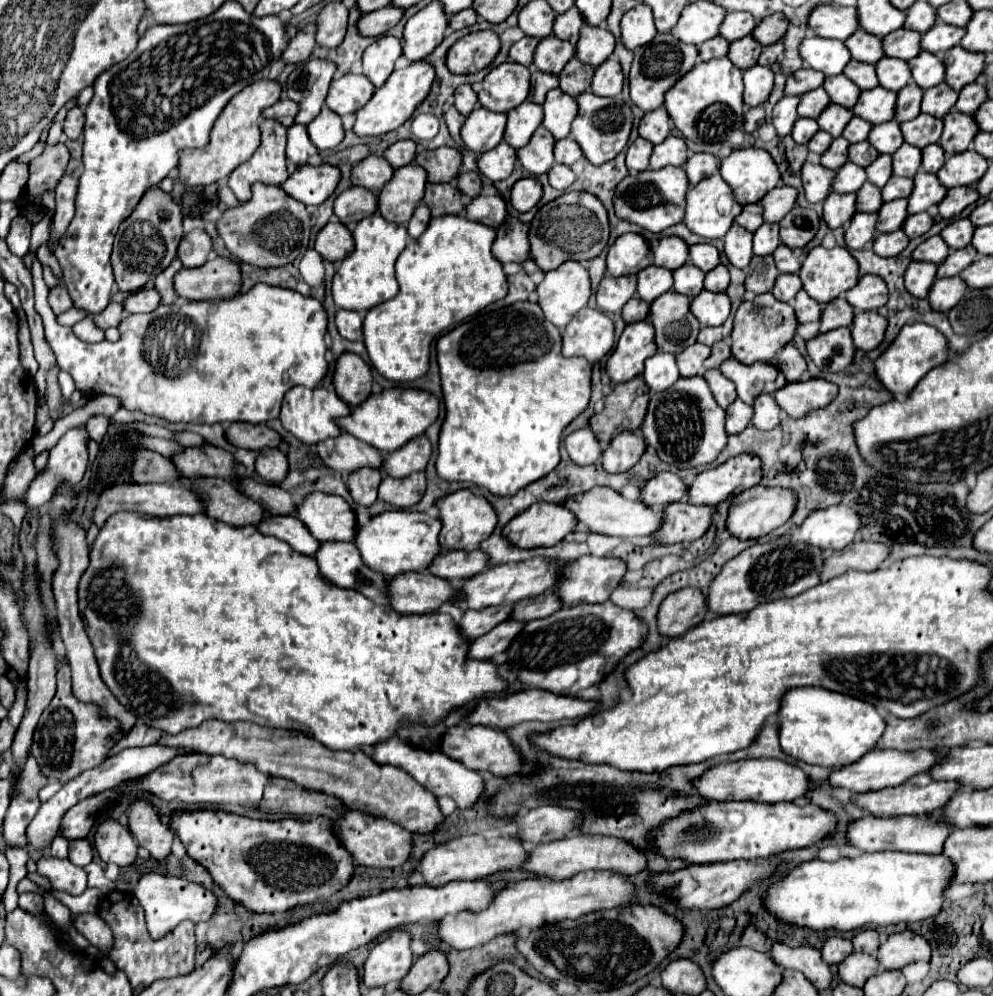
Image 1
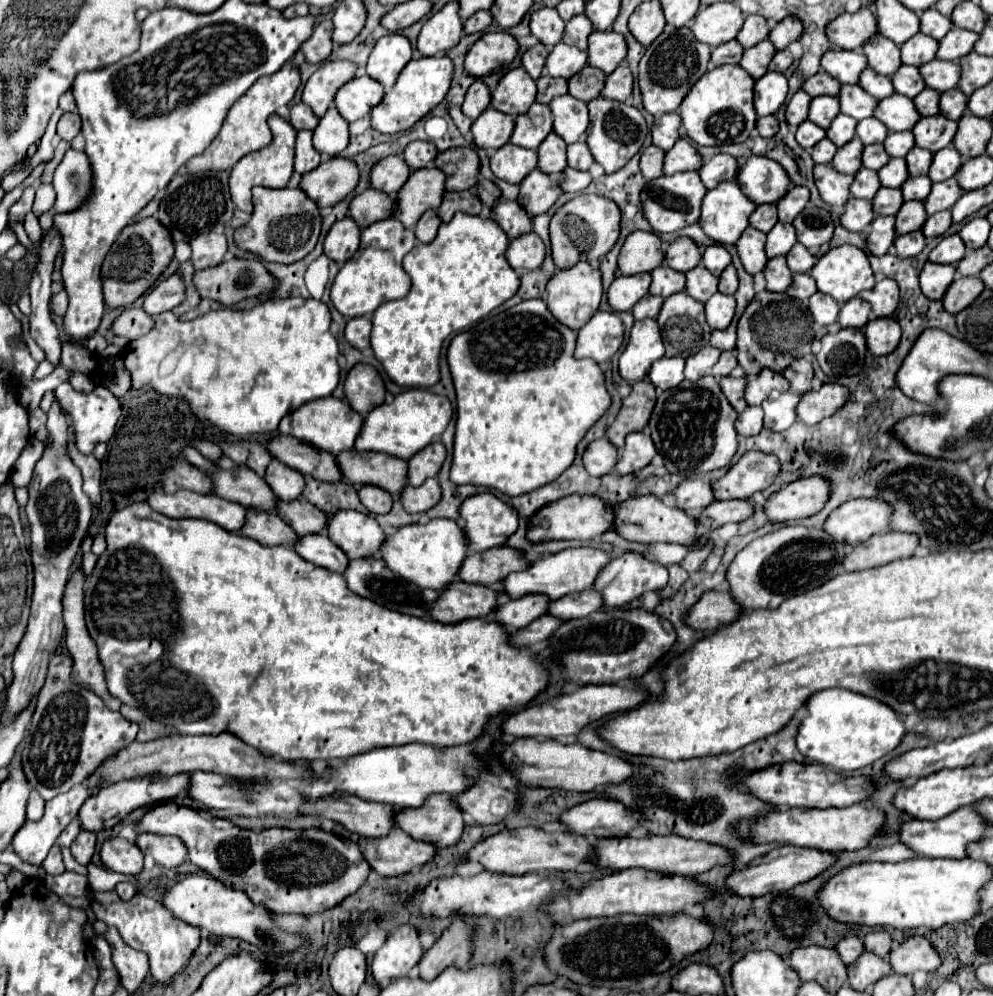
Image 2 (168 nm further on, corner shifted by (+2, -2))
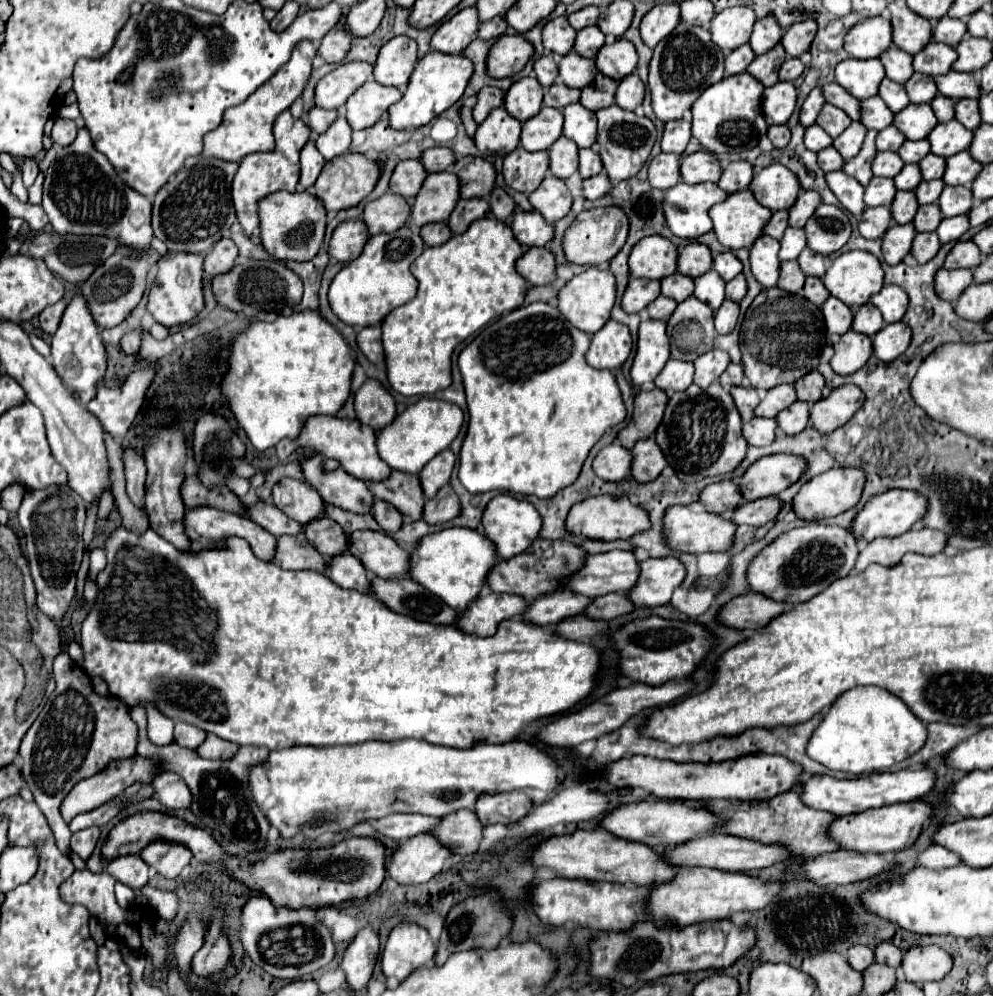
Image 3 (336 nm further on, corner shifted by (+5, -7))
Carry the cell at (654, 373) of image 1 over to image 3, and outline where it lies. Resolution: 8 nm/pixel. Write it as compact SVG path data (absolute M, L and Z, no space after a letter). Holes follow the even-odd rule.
M669 359L663 371L655 377L655 387L669 393L685 391L693 383L693 365L677 359Z

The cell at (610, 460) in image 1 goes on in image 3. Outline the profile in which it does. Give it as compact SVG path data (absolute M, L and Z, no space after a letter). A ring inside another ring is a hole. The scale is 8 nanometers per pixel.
M641 439L631 449L633 463L631 463L631 477L639 483L655 479L661 469L667 465L659 445L653 439Z

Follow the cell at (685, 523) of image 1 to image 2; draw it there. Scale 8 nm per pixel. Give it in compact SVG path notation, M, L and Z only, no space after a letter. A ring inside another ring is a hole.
M722 500L712 502L702 516L698 516L698 522L702 528L718 528L728 522L742 522L754 514L754 506L750 500Z

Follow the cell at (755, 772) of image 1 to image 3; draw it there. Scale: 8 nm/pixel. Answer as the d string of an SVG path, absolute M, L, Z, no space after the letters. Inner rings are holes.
M927 769L921 771L885 771L885 773L871 773L867 777L855 777L855 779L835 779L829 775L811 775L807 781L799 785L799 799L803 805L819 811L827 811L833 815L851 815L861 813L871 807L883 807L893 805L901 801L913 801L917 797L923 797L931 791L935 781L935 775Z

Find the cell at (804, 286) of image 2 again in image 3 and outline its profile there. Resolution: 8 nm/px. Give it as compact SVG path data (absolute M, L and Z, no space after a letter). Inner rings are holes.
M807 277L805 279L805 287L803 287L803 295L805 295L807 301L811 301L813 305L819 307L829 297L829 291L825 289L825 285L821 285L821 279Z

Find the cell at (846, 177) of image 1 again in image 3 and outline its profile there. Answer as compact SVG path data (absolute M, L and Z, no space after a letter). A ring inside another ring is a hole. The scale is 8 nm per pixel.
M873 177L869 181L869 185L865 187L863 201L867 207L879 207L879 205L889 207L889 201L893 201L893 193L897 193L897 189L895 189L891 179Z

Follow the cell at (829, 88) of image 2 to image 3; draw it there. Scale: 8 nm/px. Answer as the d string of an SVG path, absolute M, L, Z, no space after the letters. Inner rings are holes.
M827 83L827 85L821 87L821 91L823 91L823 97L825 97L827 103L843 109L853 121L859 121L859 99L855 99L853 95L849 95L837 83Z

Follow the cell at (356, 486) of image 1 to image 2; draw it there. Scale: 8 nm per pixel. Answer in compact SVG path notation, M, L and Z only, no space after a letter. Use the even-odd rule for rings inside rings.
M364 486L360 490L360 502L370 514L388 514L392 510L392 496L378 486Z

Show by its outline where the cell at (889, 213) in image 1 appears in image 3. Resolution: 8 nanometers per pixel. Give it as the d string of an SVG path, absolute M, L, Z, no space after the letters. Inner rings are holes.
M935 203L931 205L921 205L915 213L915 219L913 219L913 227L917 233L925 233L925 231L935 231L937 225L941 223L941 211L937 209Z

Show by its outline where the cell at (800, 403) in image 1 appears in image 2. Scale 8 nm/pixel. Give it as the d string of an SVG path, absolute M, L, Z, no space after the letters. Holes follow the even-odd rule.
M824 384L820 390L812 390L806 392L796 408L798 418L808 424L814 426L820 420L836 414L848 400L848 388L842 384Z

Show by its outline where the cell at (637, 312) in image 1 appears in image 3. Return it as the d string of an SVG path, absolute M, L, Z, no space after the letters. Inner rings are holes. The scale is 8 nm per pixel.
M657 297L655 301L651 301L651 305L647 307L647 313L651 319L669 319L669 313L673 313L673 309L677 307L677 303L669 297Z

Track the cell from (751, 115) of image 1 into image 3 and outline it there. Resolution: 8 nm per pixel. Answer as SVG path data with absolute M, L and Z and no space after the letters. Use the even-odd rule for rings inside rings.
M771 125L767 129L767 137L771 139L771 143L777 147L777 149L783 149L789 139L791 139L791 133L789 133L789 127L787 125Z

